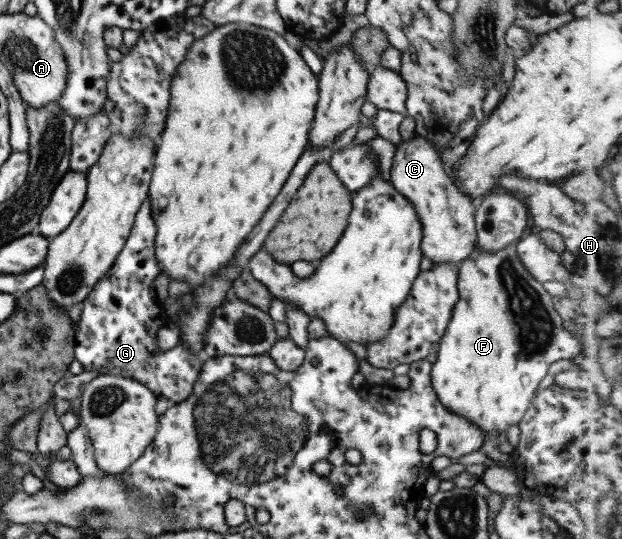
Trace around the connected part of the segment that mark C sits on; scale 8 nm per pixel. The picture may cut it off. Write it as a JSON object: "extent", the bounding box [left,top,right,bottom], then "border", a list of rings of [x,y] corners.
{"extent":[389,134,475,264],"border":[[[414,134],[407,141],[395,144],[389,180],[416,210],[422,226],[421,253],[434,264],[458,264],[475,246],[475,204],[458,191],[453,179],[444,173],[440,160],[439,153],[429,141]]]}

